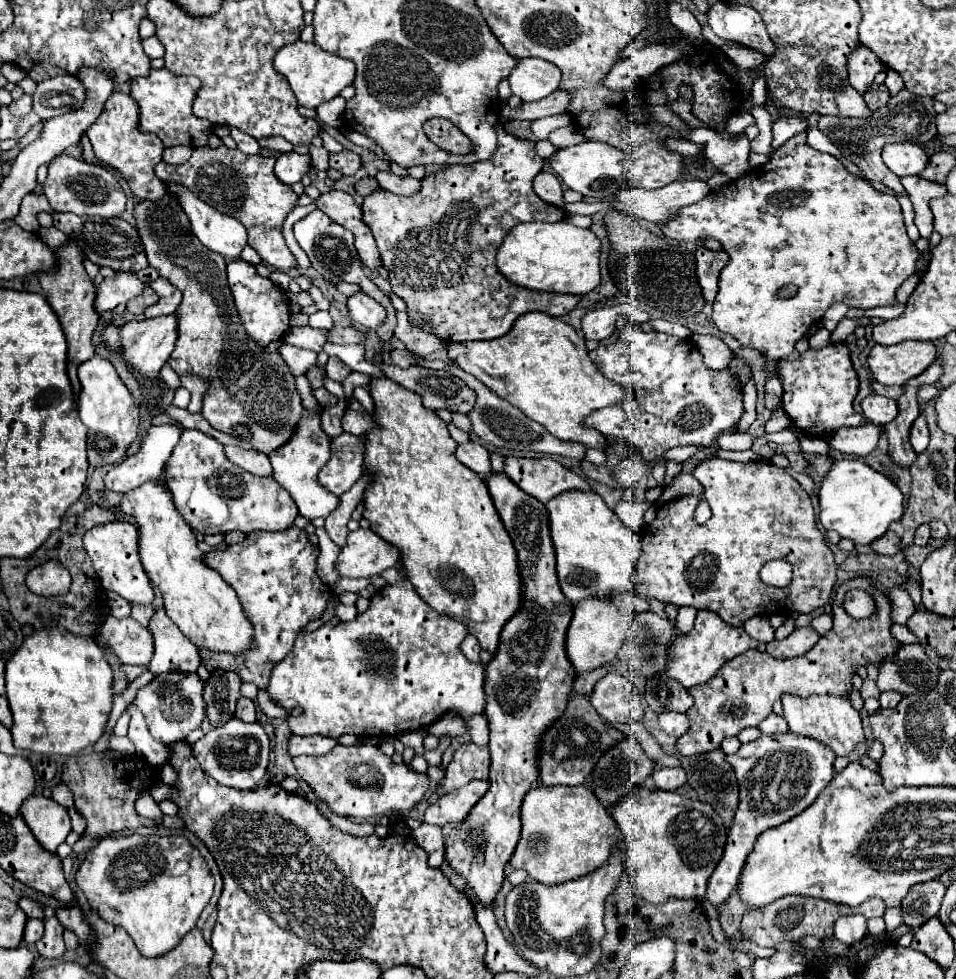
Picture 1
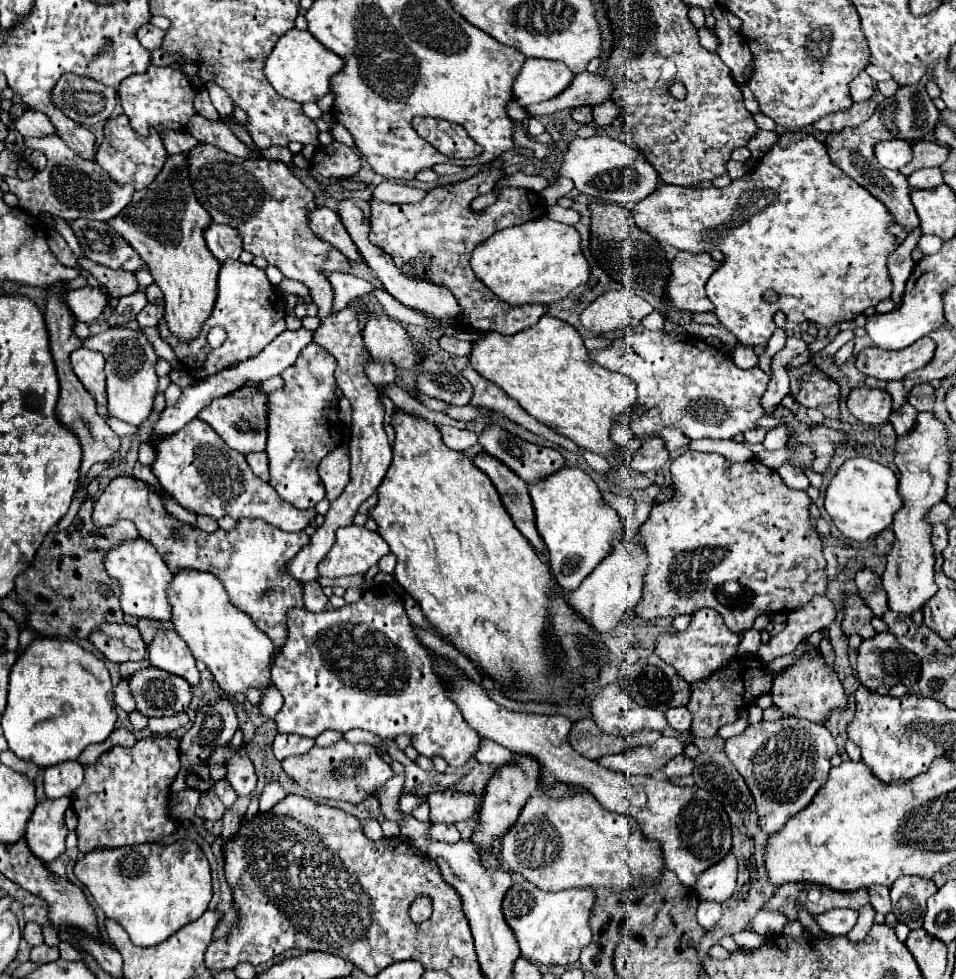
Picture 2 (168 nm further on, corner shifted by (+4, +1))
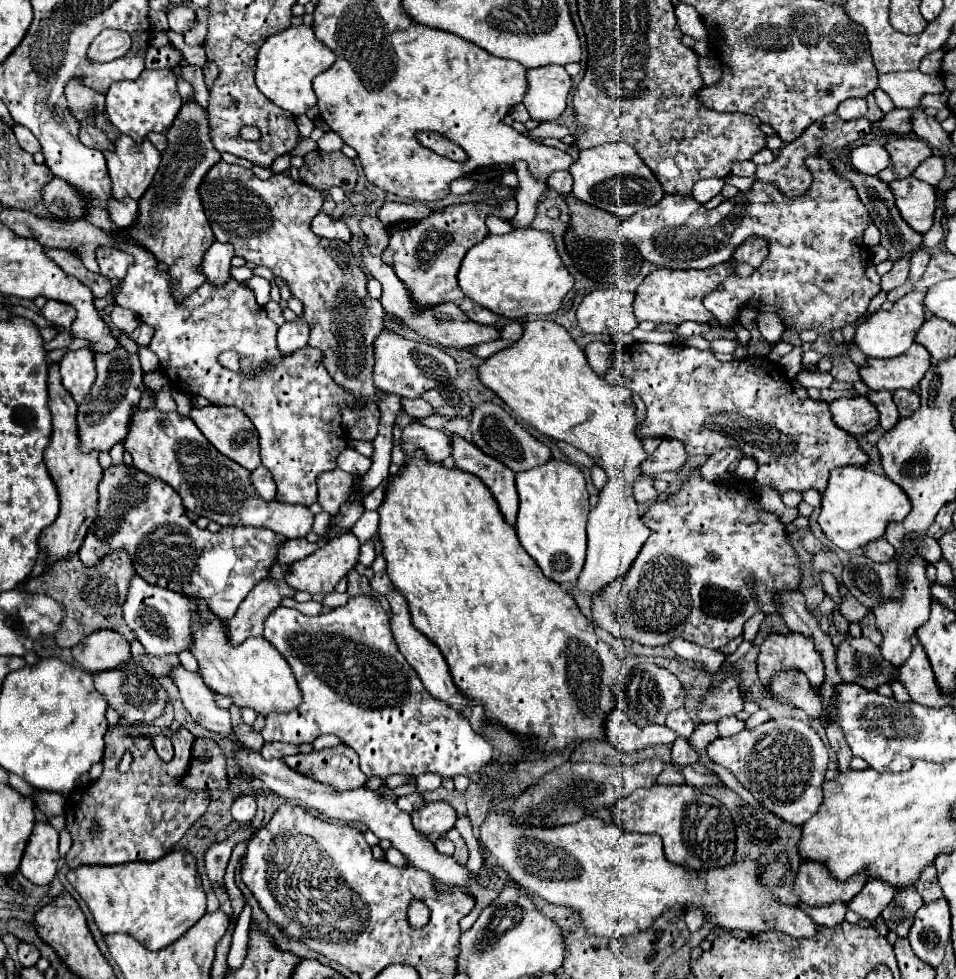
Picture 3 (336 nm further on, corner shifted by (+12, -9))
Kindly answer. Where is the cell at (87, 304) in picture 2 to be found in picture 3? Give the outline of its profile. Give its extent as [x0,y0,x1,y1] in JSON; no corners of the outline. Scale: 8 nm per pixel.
[40,300,74,328]

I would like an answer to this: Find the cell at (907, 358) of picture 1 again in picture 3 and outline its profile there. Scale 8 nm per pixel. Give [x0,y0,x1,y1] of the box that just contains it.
[860,344,930,390]

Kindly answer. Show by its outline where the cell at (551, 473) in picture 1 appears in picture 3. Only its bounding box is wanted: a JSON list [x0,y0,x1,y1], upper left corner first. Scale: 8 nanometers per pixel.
[470,402,550,472]

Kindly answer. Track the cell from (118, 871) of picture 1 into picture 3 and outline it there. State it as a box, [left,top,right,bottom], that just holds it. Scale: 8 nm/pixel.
[68,850,206,950]

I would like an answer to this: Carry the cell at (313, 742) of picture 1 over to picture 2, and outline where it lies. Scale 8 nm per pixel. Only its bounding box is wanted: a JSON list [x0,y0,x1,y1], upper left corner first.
[274,734,316,760]

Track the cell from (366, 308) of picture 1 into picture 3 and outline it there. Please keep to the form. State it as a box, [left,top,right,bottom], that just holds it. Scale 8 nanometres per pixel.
[374,330,456,398]

